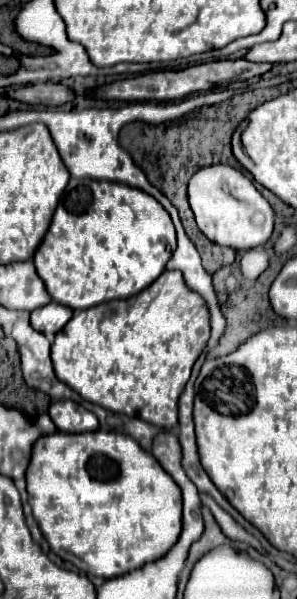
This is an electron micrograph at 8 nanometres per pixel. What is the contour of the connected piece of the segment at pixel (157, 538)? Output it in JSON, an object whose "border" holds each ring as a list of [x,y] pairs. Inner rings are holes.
{"border":[[[55,431],[51,435],[43,435],[35,441],[35,445],[31,447],[31,461],[27,467],[27,503],[33,509],[33,517],[41,529],[41,533],[45,535],[49,547],[53,553],[57,553],[61,559],[71,561],[77,569],[103,577],[103,579],[113,579],[119,575],[125,575],[141,565],[145,565],[145,561],[155,561],[157,557],[161,557],[161,553],[169,551],[169,545],[173,545],[173,541],[177,541],[177,533],[181,533],[181,489],[177,489],[177,485],[173,485],[173,479],[161,469],[161,465],[157,465],[157,459],[143,451],[137,441],[133,441],[129,435],[123,433],[113,433],[113,431],[93,431],[93,433],[61,433]]]}

